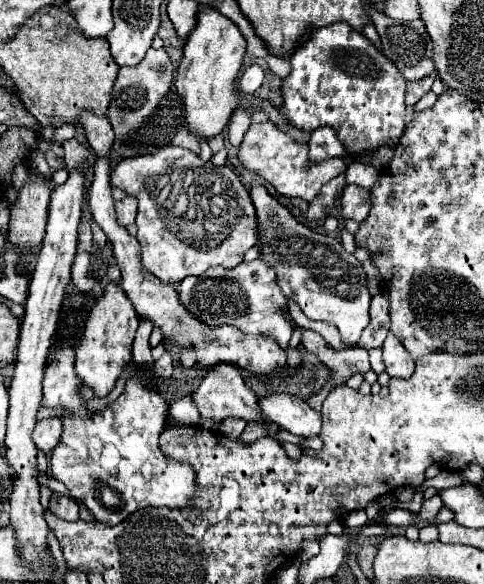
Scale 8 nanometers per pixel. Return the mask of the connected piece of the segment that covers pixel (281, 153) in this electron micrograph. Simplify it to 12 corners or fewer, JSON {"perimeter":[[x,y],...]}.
{"perimeter":[[264,112],[252,114],[238,158],[288,198],[312,202],[346,172],[320,164]]}

